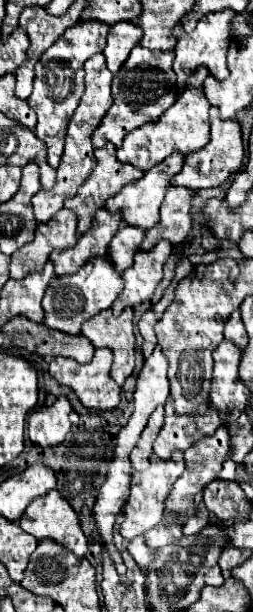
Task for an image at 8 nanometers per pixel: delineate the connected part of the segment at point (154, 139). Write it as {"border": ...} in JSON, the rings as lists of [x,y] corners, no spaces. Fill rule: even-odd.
{"border":[[[204,67],[196,69],[194,77],[188,79],[188,89],[180,93],[176,103],[160,117],[160,121],[142,125],[140,129],[134,129],[132,133],[128,133],[128,137],[124,137],[124,143],[118,149],[118,159],[122,163],[130,163],[142,171],[148,171],[154,165],[162,163],[172,153],[188,155],[192,151],[202,149],[210,139],[210,125],[208,125],[210,103],[204,99],[204,93],[202,93],[202,81],[206,77],[208,77],[208,71]]]}

